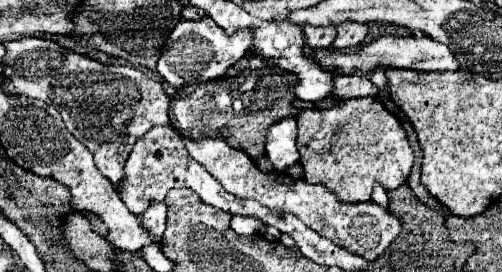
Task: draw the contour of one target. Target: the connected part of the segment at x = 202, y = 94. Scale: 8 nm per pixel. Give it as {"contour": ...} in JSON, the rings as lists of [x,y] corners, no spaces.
{"contour":[[[264,66],[258,70],[244,70],[222,80],[178,88],[170,100],[170,124],[184,138],[202,140],[218,136],[236,150],[242,150],[250,158],[258,160],[264,156],[264,140],[268,128],[286,116],[298,116],[300,108],[296,108],[292,100],[294,74],[276,66]]]}

